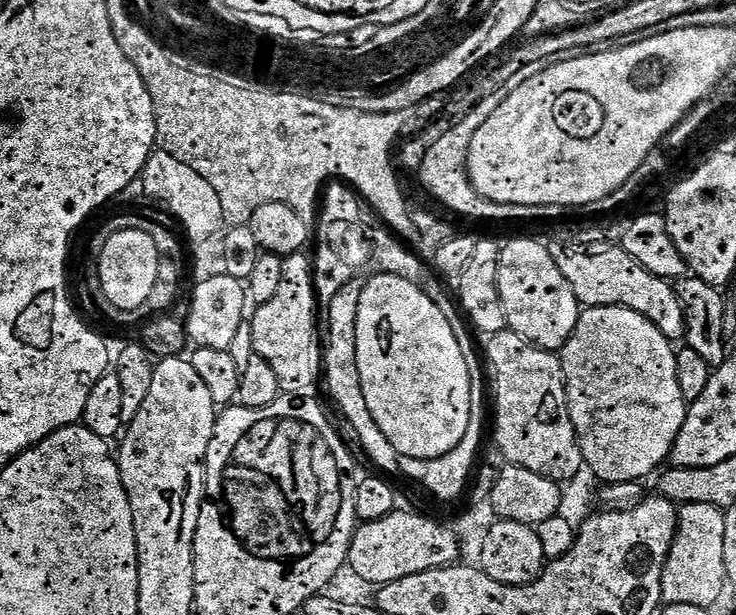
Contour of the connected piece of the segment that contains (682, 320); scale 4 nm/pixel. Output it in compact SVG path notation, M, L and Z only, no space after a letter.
M553 243L550 251L558 270L562 270L562 278L570 282L584 308L629 308L645 316L667 340L680 342L687 337L686 314L673 281L650 274L650 270L634 262L623 247L608 248L605 252L583 252L568 244Z

